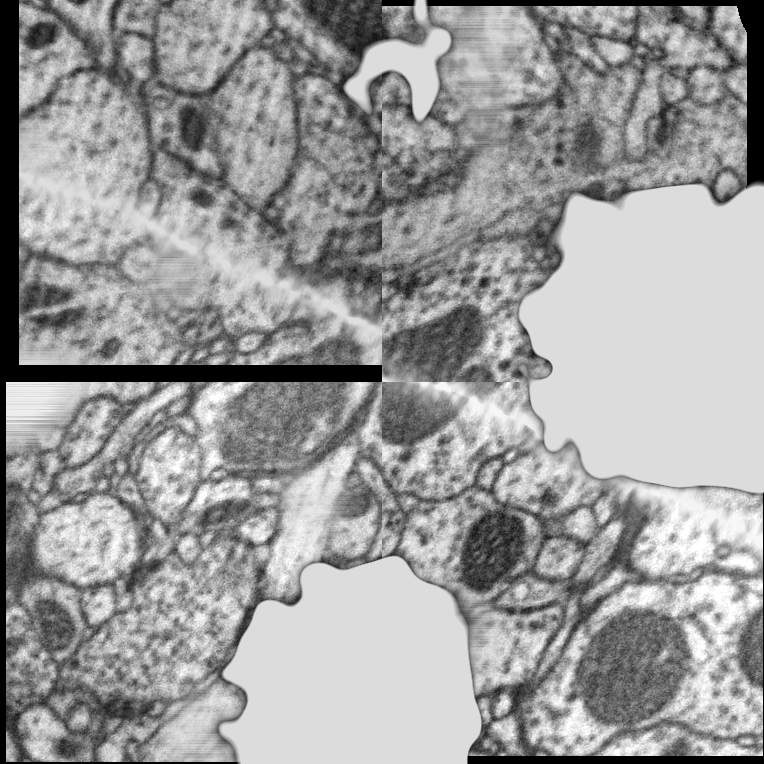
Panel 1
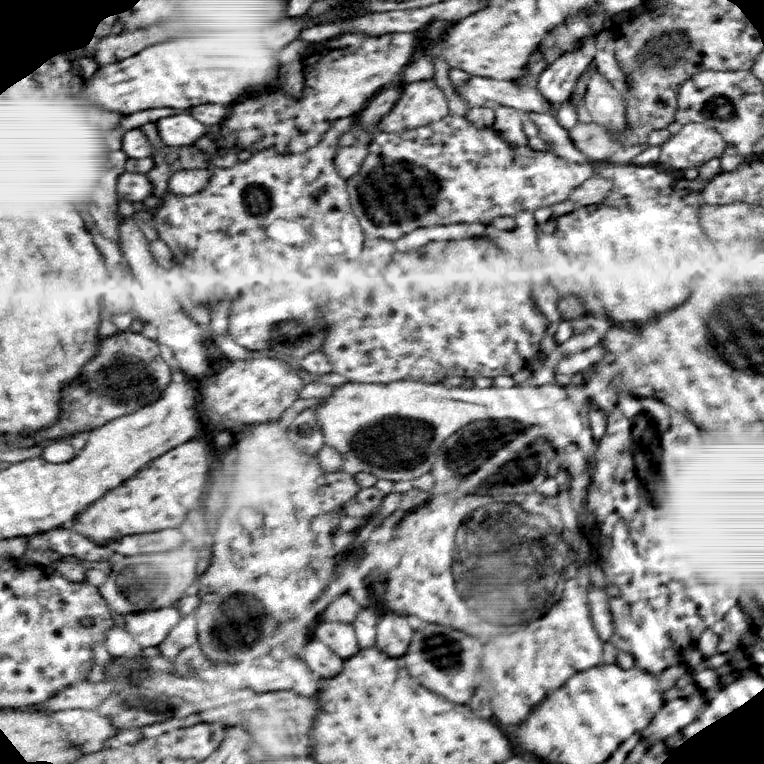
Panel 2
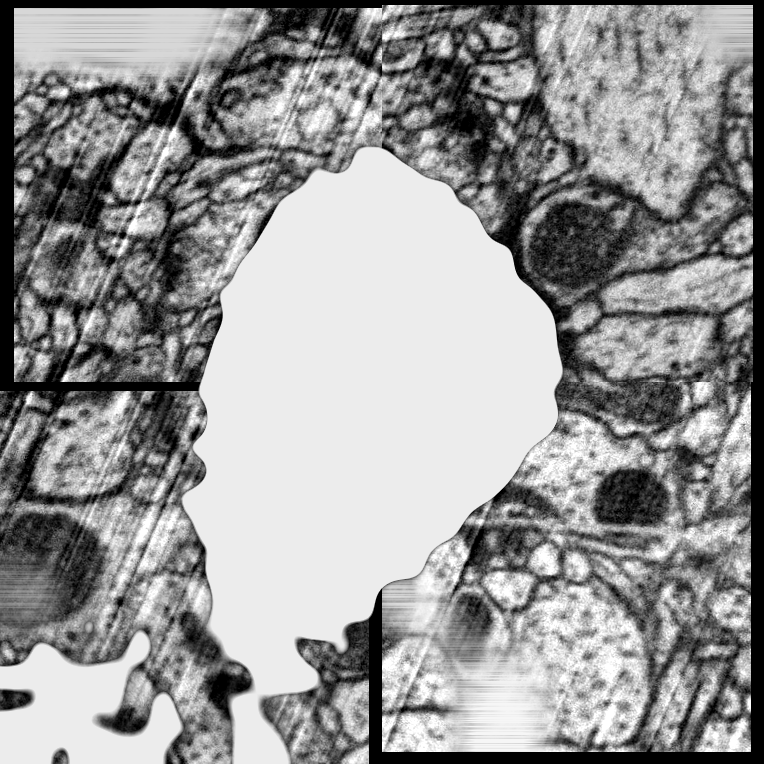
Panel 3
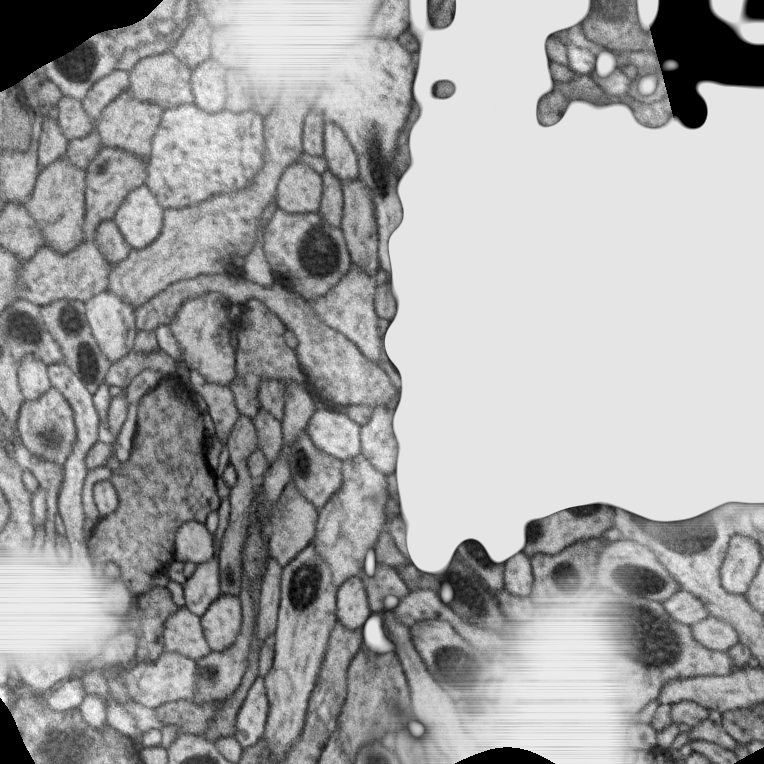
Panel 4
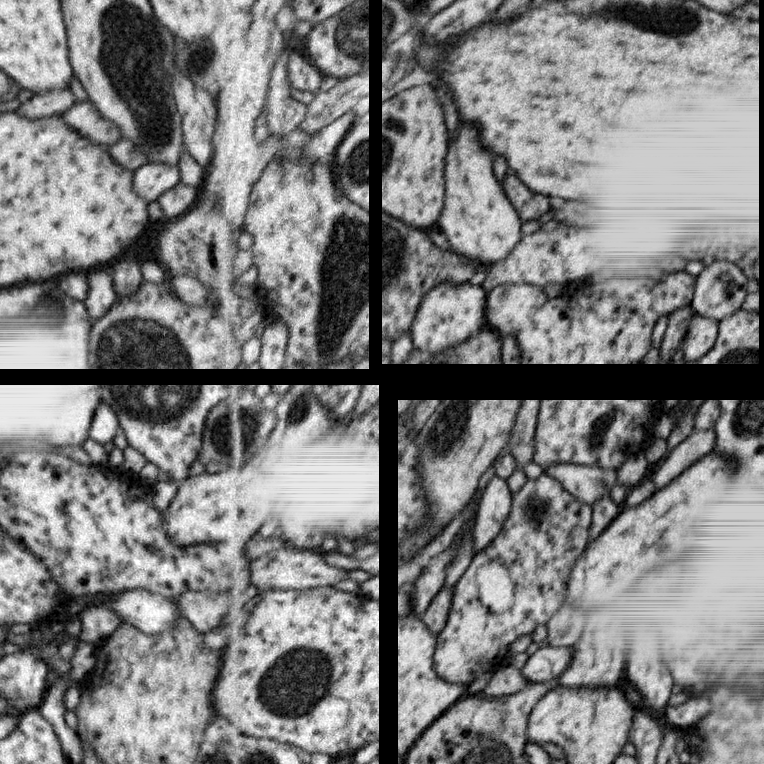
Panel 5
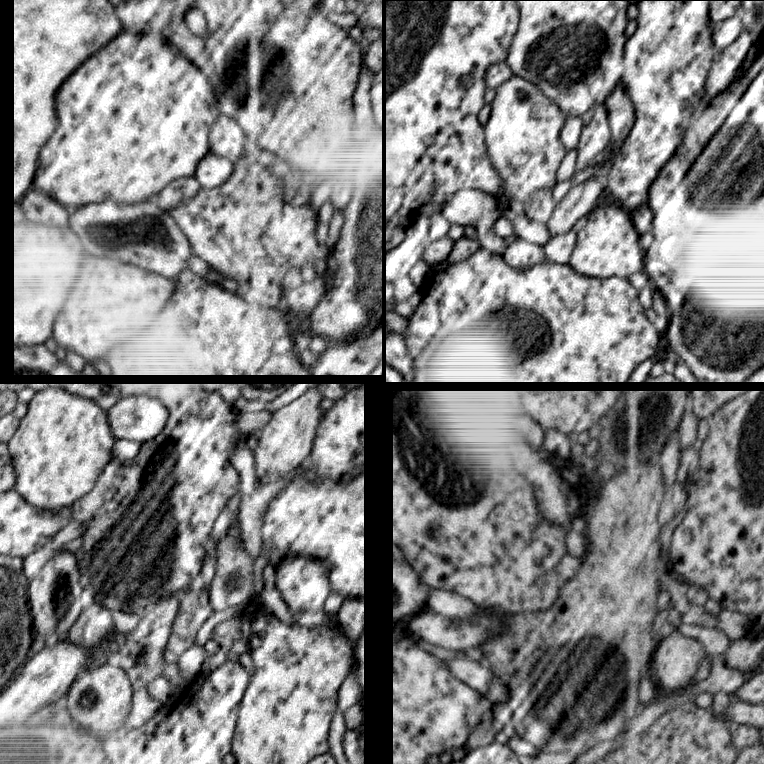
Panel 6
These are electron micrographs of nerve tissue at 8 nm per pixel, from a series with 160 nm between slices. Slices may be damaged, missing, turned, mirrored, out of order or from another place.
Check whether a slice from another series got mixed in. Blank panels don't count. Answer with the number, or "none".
4

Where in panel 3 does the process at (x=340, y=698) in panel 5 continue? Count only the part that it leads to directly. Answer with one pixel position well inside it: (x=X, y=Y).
(x=84, y=450)

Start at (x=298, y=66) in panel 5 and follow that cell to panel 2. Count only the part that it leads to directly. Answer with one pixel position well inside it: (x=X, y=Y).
(x=149, y=627)

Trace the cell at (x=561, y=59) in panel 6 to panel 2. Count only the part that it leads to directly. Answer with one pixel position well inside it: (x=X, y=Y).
(x=271, y=212)

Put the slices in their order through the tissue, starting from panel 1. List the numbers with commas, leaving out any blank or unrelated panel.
1, 6, 3, 2, 5

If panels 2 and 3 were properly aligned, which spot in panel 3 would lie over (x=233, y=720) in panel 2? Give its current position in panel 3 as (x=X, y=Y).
(x=672, y=569)

